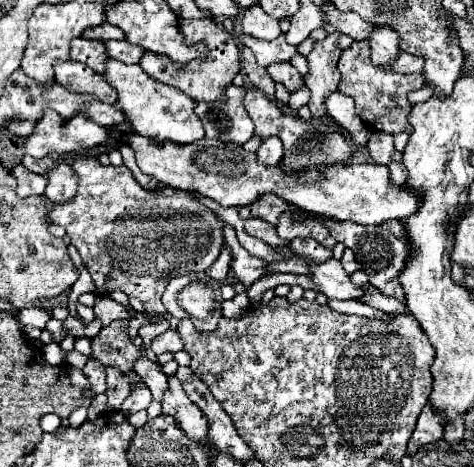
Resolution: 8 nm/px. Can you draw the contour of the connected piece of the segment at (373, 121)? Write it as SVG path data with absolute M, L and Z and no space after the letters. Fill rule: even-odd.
M353 41L351 47L343 49L339 59L339 71L341 71L341 83L339 91L345 95L351 95L355 99L355 107L359 117L367 123L371 129L383 129L391 135L399 131L411 131L411 125L407 121L407 115L411 111L411 103L407 95L411 91L423 89L427 85L425 77L419 75L397 75L391 71L385 71L381 67L375 67L369 57L369 47L365 47L365 41Z

